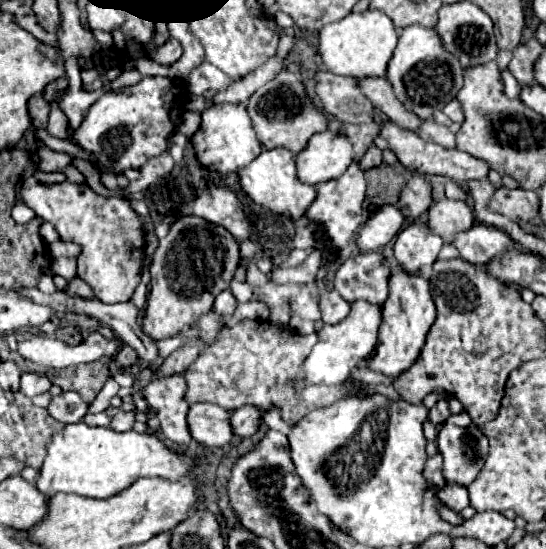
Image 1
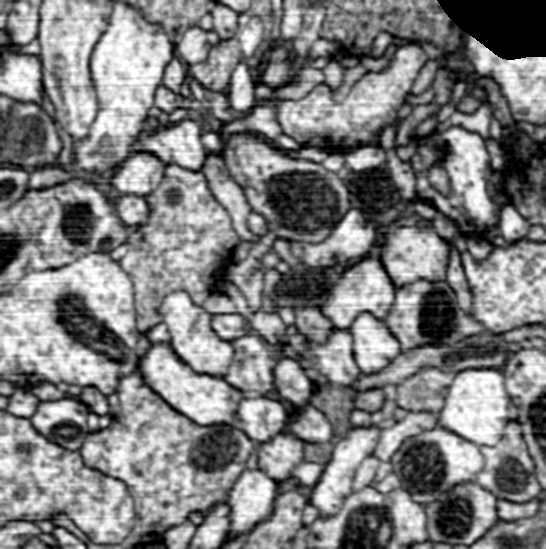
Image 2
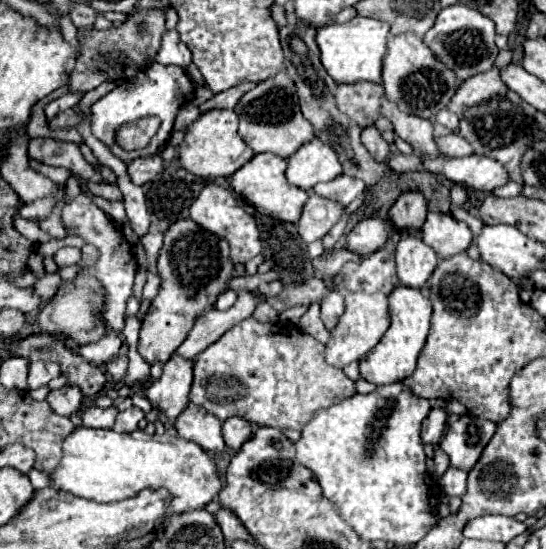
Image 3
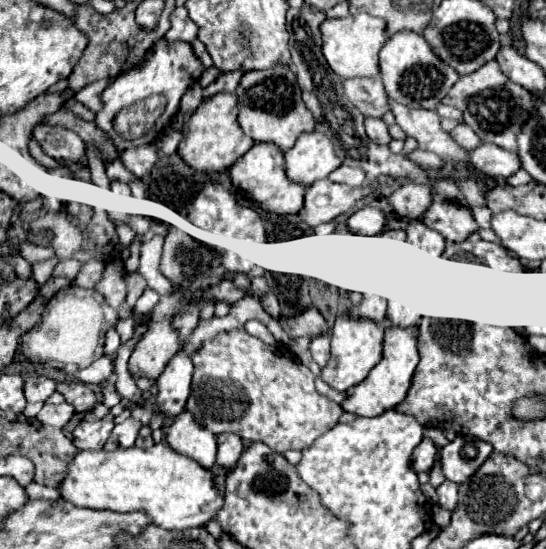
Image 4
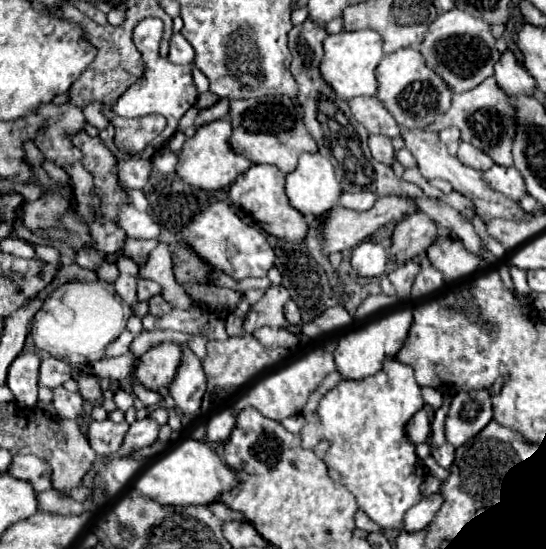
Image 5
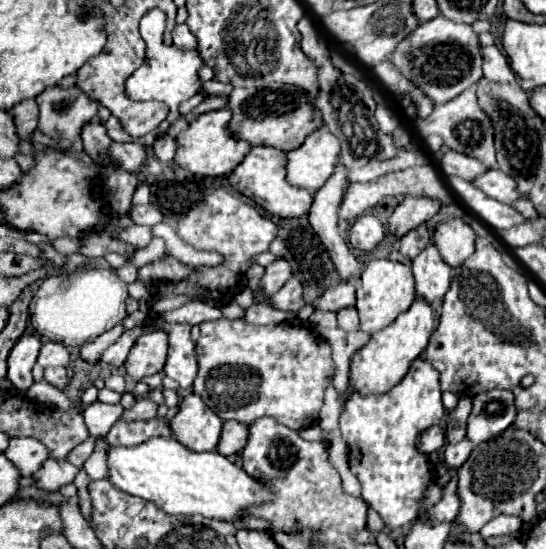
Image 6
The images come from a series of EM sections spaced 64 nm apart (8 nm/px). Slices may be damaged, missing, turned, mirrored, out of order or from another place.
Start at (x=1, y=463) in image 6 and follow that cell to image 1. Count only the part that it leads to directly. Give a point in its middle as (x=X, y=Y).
(x=15, y=504)

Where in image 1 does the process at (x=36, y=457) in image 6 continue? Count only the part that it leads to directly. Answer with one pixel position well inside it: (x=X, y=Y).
(x=0, y=470)

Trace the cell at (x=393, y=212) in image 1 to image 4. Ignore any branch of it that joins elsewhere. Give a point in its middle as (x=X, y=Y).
(x=367, y=223)

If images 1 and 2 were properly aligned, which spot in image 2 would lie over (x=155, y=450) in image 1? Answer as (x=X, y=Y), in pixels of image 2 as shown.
(x=129, y=120)

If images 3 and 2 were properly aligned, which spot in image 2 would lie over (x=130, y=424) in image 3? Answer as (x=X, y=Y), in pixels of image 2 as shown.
(x=160, y=102)

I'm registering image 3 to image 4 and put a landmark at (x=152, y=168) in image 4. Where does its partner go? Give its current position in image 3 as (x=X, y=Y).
(x=149, y=176)

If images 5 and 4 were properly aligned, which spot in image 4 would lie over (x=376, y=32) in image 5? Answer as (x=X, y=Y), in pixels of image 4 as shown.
(x=374, y=19)

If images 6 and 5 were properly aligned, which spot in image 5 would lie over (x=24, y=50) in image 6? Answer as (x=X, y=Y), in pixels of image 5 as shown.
(x=19, y=62)

